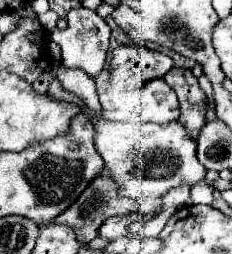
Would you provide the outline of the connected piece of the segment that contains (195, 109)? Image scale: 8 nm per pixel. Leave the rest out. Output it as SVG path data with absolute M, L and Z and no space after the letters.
M173 67L169 73L163 77L167 85L179 95L179 105L181 105L181 115L179 123L187 129L187 133L197 139L201 129L205 127L205 115L207 115L207 105L205 105L205 93L201 91L197 77L191 73L191 69L177 69Z

